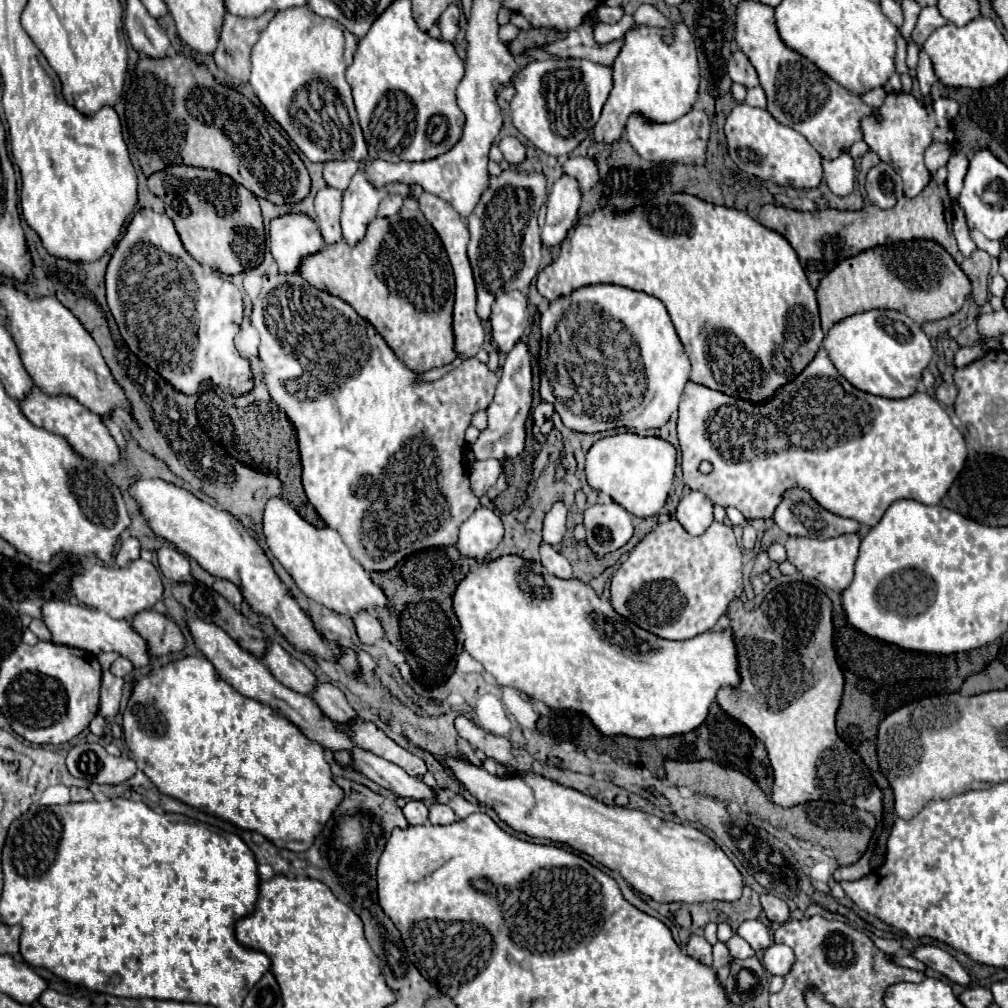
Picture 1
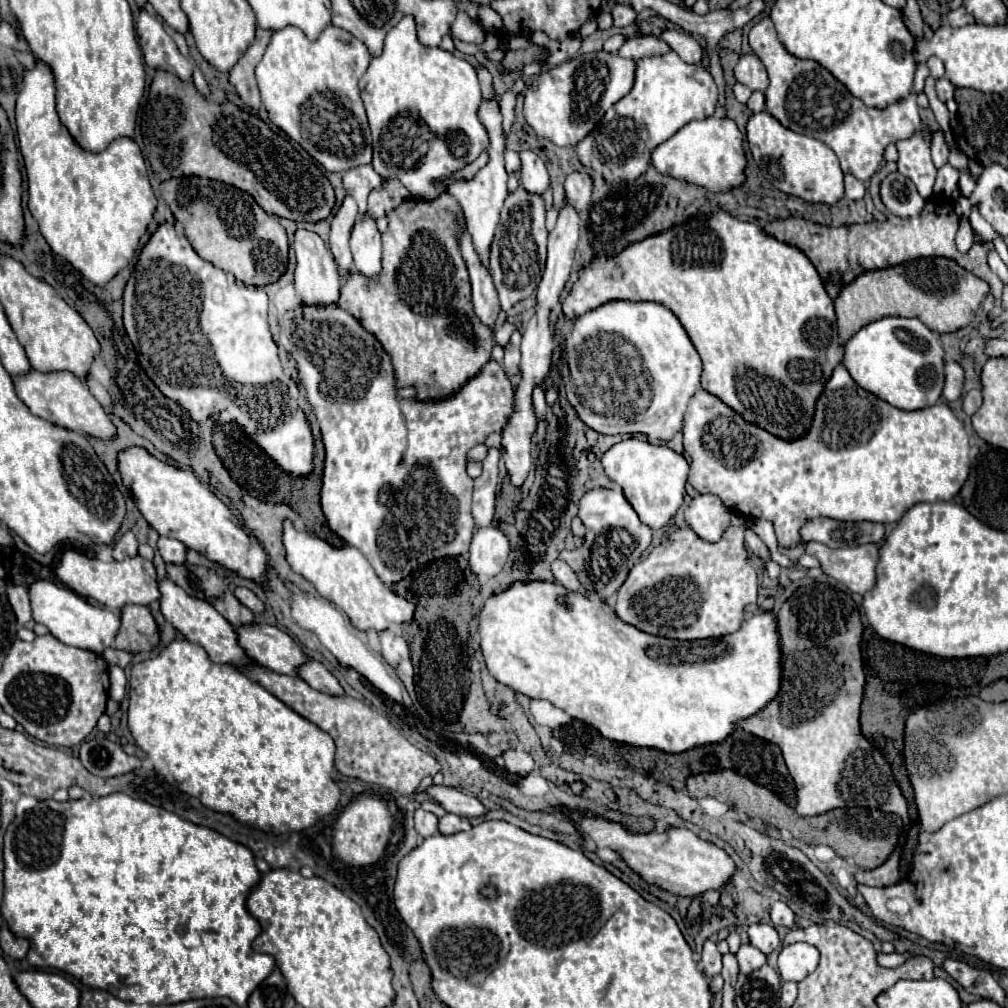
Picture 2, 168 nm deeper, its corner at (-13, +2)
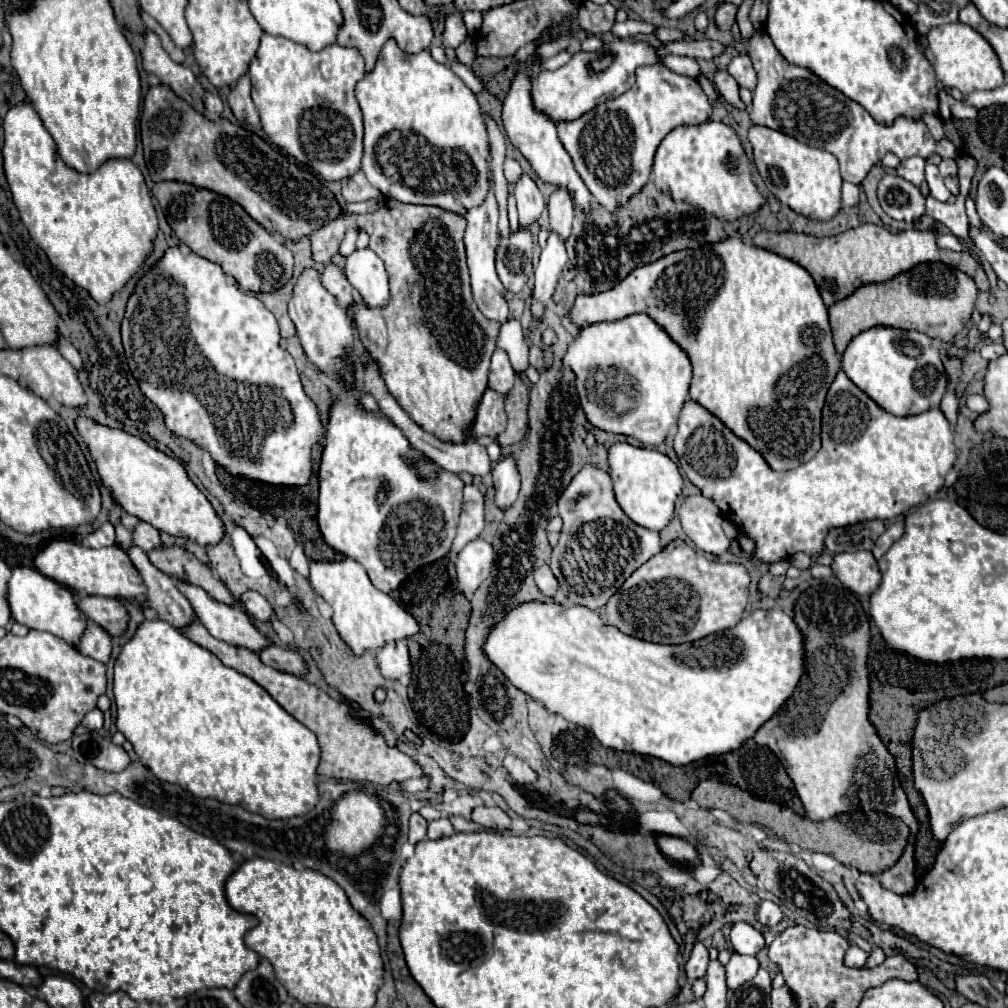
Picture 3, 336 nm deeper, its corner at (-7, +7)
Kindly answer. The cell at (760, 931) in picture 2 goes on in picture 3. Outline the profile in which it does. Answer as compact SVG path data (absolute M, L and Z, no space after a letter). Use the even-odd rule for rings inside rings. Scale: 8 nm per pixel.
M737 922L731 928L731 936L729 936L731 948L737 954L747 954L747 956L755 956L763 946L765 946L765 938L759 930L755 930L753 926L745 924L745 922Z

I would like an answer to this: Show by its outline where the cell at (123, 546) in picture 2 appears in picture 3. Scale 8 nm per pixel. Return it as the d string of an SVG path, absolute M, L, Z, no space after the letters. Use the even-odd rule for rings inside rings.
M103 522L97 530L87 534L87 542L91 548L101 548L101 546L113 546L115 544L115 530L111 522Z

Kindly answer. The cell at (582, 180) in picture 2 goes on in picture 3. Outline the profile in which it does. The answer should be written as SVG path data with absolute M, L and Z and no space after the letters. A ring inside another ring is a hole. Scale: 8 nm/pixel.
M557 188L551 194L547 208L549 208L549 228L551 228L551 232L555 232L561 240L567 240L569 234L571 234L571 222L573 222L573 212L575 212L571 196L567 194L567 190Z

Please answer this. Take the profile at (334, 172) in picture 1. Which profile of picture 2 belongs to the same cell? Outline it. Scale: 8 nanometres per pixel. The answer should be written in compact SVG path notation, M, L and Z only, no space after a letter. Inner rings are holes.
M359 165L357 169L349 169L343 173L343 187L347 195L351 195L357 201L359 213L365 213L367 195L371 189L379 185L381 185L381 175L371 165Z

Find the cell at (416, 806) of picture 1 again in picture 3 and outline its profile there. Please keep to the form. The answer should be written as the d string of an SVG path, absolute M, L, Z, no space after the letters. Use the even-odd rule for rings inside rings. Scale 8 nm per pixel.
M417 812L411 816L411 822L409 822L409 842L411 844L417 844L421 840L425 840L427 836L427 820L421 818Z

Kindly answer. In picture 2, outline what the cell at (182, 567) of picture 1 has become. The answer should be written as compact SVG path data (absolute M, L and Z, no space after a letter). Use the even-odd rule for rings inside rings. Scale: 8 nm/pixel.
M159 537L157 541L157 549L161 553L161 557L165 559L165 563L175 563L175 565L183 565L187 561L187 547L177 541L177 539L169 539L169 537Z

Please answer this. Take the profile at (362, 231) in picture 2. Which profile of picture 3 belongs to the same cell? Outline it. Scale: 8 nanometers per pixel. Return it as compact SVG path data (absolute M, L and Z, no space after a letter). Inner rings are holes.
M369 248L345 258L345 276L367 308L383 308L389 300L389 282L383 262Z

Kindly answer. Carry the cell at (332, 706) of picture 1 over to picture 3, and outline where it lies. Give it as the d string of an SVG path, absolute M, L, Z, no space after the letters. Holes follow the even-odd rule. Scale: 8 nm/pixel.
M269 644L259 652L259 658L263 664L279 670L279 672L289 672L295 676L301 676L305 672L305 662L299 656L299 652L289 650L289 648L279 648L275 644Z

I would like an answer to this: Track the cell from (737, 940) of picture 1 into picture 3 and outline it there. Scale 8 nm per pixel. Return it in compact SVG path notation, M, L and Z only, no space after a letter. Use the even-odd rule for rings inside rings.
M737 952L731 954L729 964L725 966L725 980L727 980L727 988L735 990L741 984L745 984L747 980L751 980L755 976L755 972L759 970L759 962L755 956L741 956Z

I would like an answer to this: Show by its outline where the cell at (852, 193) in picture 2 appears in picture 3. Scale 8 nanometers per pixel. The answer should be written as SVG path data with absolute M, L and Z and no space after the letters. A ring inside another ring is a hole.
M843 182L843 206L855 208L859 204L859 188L851 182Z

